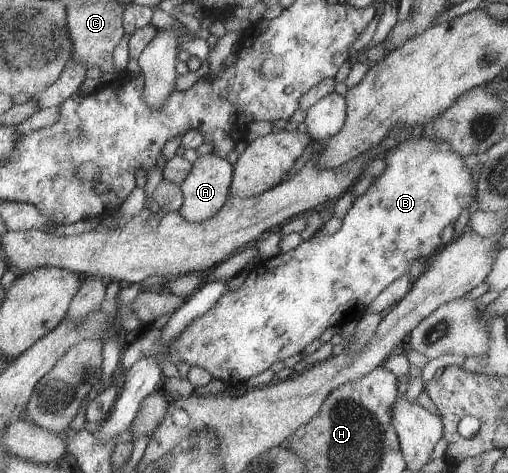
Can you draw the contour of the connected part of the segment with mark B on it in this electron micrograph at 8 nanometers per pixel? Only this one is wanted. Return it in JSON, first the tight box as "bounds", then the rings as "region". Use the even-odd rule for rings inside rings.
{"bounds":[168,133,477,386],"region":[[[423,133],[419,137],[413,137],[403,142],[397,148],[394,148],[394,150],[387,152],[384,160],[387,164],[387,169],[379,177],[375,178],[364,194],[361,194],[355,200],[353,207],[351,207],[349,213],[342,220],[342,225],[337,232],[333,235],[325,235],[325,233],[319,232],[313,239],[302,241],[296,248],[286,253],[279,254],[273,257],[273,259],[267,259],[267,261],[262,259],[259,263],[254,264],[241,287],[235,291],[227,291],[211,311],[207,311],[203,317],[199,317],[197,321],[193,321],[179,335],[179,339],[173,341],[168,359],[174,364],[184,362],[188,363],[191,367],[207,369],[214,379],[228,382],[230,386],[234,383],[244,383],[247,379],[251,379],[251,377],[267,371],[275,363],[301,353],[307,345],[313,343],[315,339],[319,339],[329,327],[340,327],[341,329],[350,321],[356,323],[365,315],[365,310],[377,299],[377,295],[381,291],[385,291],[393,281],[397,281],[403,275],[409,275],[409,269],[411,269],[413,261],[423,259],[422,257],[429,257],[429,255],[435,255],[437,249],[443,245],[443,241],[441,241],[443,229],[449,224],[454,225],[457,217],[463,213],[463,209],[468,209],[473,198],[474,200],[477,199],[476,195],[473,195],[473,177],[471,177],[470,167],[465,165],[465,159],[451,147],[451,143],[447,143],[443,139],[433,139]]]}

